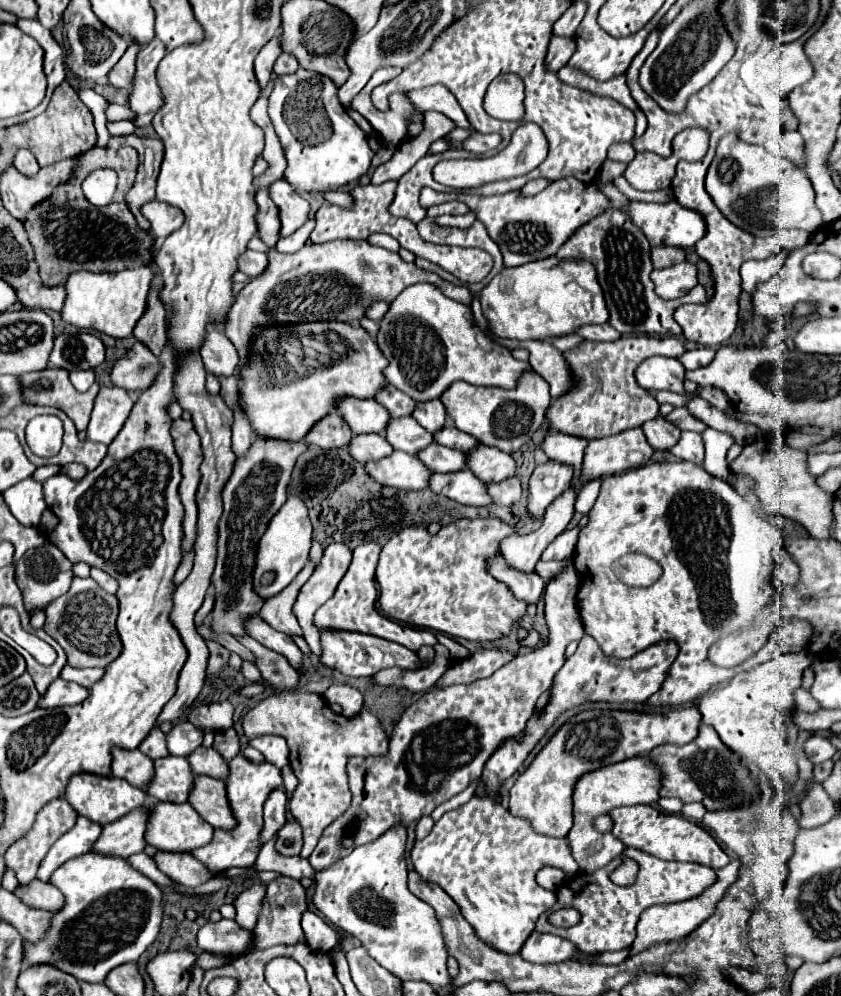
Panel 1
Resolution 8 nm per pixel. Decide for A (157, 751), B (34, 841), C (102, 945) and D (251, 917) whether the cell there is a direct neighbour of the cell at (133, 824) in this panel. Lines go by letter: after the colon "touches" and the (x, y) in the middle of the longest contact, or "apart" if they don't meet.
A: apart
B: apart
C: touches (110, 854)
D: apart

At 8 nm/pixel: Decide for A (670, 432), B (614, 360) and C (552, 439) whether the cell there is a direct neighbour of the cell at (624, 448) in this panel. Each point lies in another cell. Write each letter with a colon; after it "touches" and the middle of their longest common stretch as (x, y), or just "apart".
A: touches (647, 439)
B: touches (615, 433)
C: touches (583, 456)

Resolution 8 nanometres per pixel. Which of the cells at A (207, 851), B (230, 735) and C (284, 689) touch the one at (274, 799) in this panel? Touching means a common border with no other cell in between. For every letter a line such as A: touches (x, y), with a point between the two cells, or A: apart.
A: touches (262, 815)
B: apart
C: touches (288, 805)

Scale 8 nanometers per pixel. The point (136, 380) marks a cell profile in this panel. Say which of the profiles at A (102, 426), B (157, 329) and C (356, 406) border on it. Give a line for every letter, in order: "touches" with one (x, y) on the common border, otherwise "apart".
A: touches (121, 387)
B: touches (147, 347)
C: apart

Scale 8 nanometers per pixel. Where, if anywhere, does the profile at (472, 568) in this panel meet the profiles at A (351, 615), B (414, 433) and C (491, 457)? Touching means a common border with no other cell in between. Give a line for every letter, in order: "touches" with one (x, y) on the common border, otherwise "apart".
A: touches (395, 620)
B: apart
C: apart

